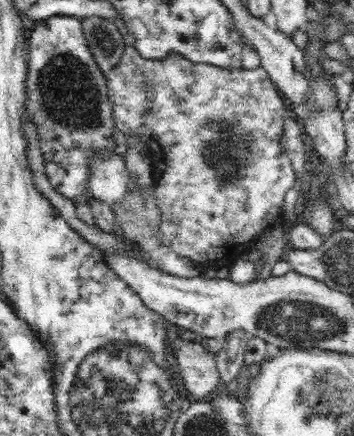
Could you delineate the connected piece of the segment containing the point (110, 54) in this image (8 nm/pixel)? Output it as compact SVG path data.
M101 17L83 18L82 22L95 64L107 77L121 63L128 45L115 23Z

